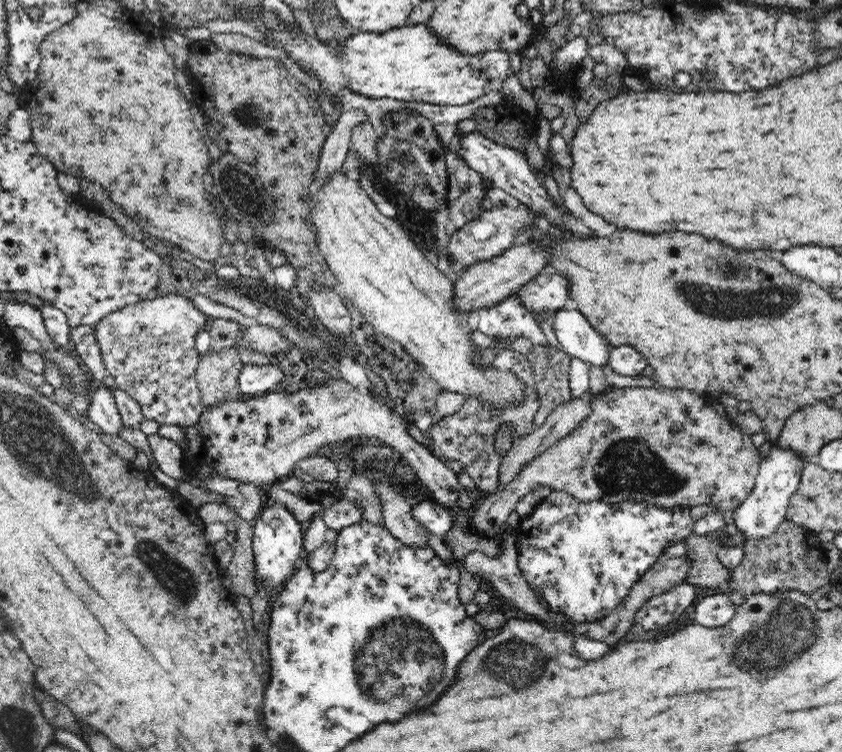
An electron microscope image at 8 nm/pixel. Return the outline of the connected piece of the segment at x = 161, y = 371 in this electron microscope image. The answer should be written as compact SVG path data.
M169 293L163 296L158 295L154 299L144 299L134 304L125 306L123 309L117 310L105 316L99 323L97 323L97 329L95 330L95 336L99 339L100 346L102 347L102 354L104 357L104 362L106 363L107 369L115 377L115 388L122 389L127 392L132 398L142 406L142 411L144 415L150 420L162 422L164 424L177 424L180 427L193 427L199 424L199 420L203 416L204 408L202 403L200 403L200 397L197 387L197 382L195 379L197 370L199 369L199 362L201 355L196 350L194 342L196 342L196 336L202 332L202 330L208 330L212 317L207 316L196 308L194 300L190 298L192 293L188 293L187 296L176 293Z

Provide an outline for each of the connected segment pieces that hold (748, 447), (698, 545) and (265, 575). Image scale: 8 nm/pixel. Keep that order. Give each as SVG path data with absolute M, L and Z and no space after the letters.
M624 387L623 389L608 388L608 392L600 395L593 404L592 416L582 423L574 432L566 438L560 439L554 446L547 448L542 454L532 460L522 464L520 472L510 480L504 482L502 488L495 495L487 496L486 500L480 504L473 516L473 528L480 534L497 536L504 533L506 529L506 519L511 512L514 512L515 504L518 504L524 496L534 494L537 488L546 485L554 491L564 491L577 498L580 502L591 502L600 500L603 503L638 503L648 507L658 507L662 510L690 510L695 506L714 506L717 512L735 510L745 501L745 498L754 490L756 477L760 464L760 449L752 443L751 435L744 433L738 426L727 422L716 414L712 408L711 400L705 396L694 393L686 389L669 389L660 387L658 389L643 389L642 387Z
M691 535L687 538L687 551L693 554L693 567L687 582L700 587L718 587L731 582L733 569L728 568L710 548L708 536Z
M283 502L265 503L253 520L253 551L257 560L258 581L266 586L278 586L292 574L294 561L304 544L304 524Z

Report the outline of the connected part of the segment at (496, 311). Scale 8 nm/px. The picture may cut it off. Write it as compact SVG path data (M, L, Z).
M521 291L506 294L500 302L476 308L477 330L497 342L502 338L528 338L540 344L546 343L544 332L538 323L538 312L528 308L521 300Z

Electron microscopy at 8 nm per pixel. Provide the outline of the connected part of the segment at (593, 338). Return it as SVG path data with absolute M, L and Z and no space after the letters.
M560 309L553 324L559 346L573 358L580 359L590 366L606 368L610 364L613 346L587 316L578 309Z

